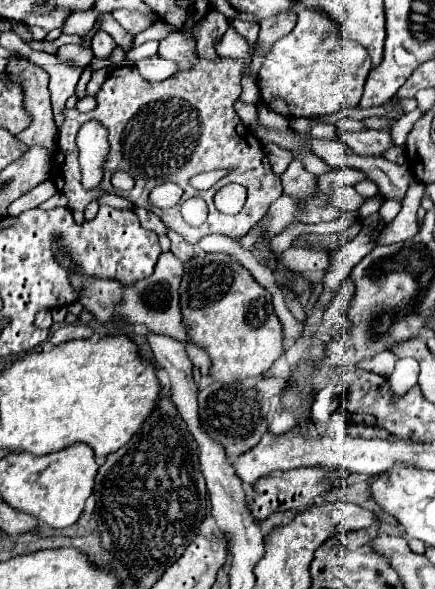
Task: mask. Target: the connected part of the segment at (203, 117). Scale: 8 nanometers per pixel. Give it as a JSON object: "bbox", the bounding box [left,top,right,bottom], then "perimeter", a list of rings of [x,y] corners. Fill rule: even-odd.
{"bbox":[51,58,283,244],"perimeter":[[[223,58],[217,62],[211,60],[197,60],[197,66],[191,70],[181,70],[177,76],[163,80],[163,82],[148,82],[143,78],[136,67],[121,66],[113,68],[109,78],[105,80],[103,90],[95,96],[97,108],[93,112],[81,114],[79,110],[65,110],[65,122],[57,136],[57,150],[53,156],[53,170],[51,180],[59,192],[69,198],[71,210],[83,210],[91,200],[97,200],[103,192],[115,192],[135,206],[153,208],[149,204],[149,194],[155,186],[163,182],[175,182],[185,188],[181,198],[187,200],[191,196],[201,196],[209,206],[209,218],[205,224],[193,228],[189,226],[179,212],[179,204],[169,210],[153,210],[165,226],[179,232],[189,244],[197,244],[201,238],[209,234],[227,234],[231,238],[245,236],[261,216],[269,210],[269,204],[277,200],[283,192],[279,176],[273,176],[269,160],[265,158],[261,142],[251,136],[249,128],[243,126],[239,116],[235,114],[235,100],[241,94],[241,68],[243,64],[231,58]],[[97,120],[109,132],[109,156],[105,158],[105,176],[101,184],[93,190],[83,188],[81,184],[81,170],[77,164],[77,132],[81,124]],[[137,136],[143,142],[137,148]],[[217,168],[231,168],[233,172],[217,182],[211,190],[195,190],[189,184],[189,178],[201,172],[217,170]],[[115,170],[125,170],[135,178],[135,188],[131,192],[113,190],[109,188],[109,178]],[[237,182],[247,188],[247,202],[243,210],[235,216],[221,214],[215,204],[213,196],[223,186]]]}

